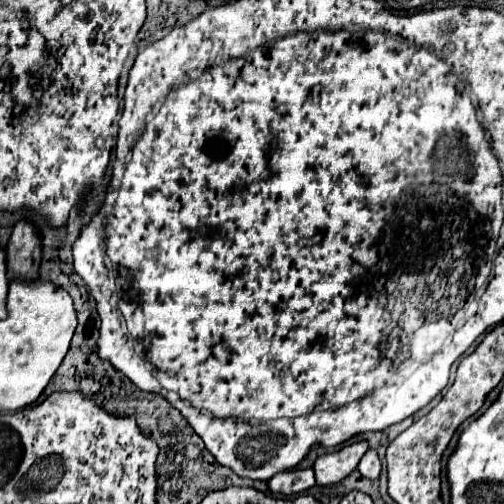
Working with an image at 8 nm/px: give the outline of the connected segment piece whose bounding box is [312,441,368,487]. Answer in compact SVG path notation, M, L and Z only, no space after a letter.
M358 441L352 443L340 451L322 455L314 461L314 477L316 477L316 485L334 485L338 481L342 481L344 477L348 477L358 461L362 459L362 455L368 451L368 443L366 441Z

